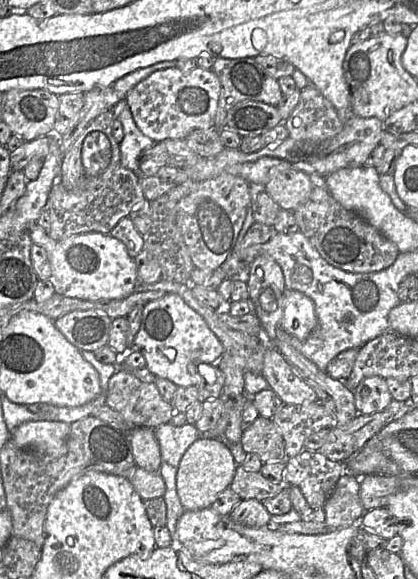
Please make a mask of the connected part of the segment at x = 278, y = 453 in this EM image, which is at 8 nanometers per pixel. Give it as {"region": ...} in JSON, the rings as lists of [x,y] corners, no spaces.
{"region":[[[259,416],[246,428],[240,445],[245,453],[257,454],[263,463],[288,459],[285,455],[284,439],[273,421],[268,418]]]}

